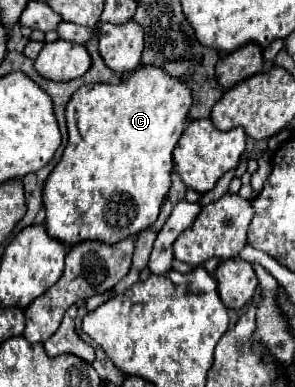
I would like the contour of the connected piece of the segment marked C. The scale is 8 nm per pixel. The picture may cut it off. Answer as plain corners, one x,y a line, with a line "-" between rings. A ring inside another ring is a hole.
140,66
116,86
90,84
78,88
66,106
68,146
42,190
42,202
46,208
44,226
48,236
66,246
84,240
116,244
126,238
136,238
140,230
152,226
170,188
172,150
188,124
190,106
190,90
186,90
182,82
174,82
174,78
166,78
156,66
-
78,218
82,224
76,224

